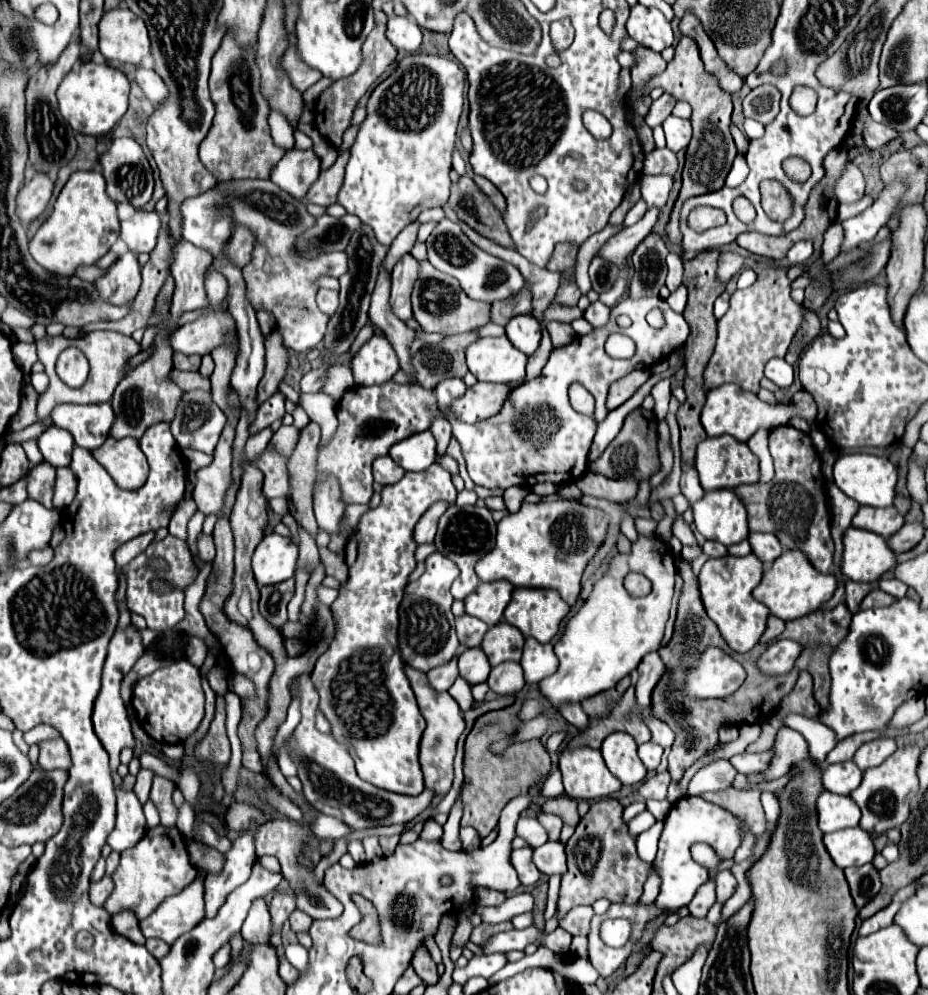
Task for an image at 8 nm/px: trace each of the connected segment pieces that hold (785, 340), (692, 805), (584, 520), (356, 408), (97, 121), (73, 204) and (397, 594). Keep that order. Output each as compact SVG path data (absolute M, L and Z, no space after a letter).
M757 261L751 263L751 269L757 273L757 281L743 291L735 291L729 299L729 311L719 319L715 353L711 355L703 375L705 391L721 387L723 383L735 383L757 395L765 363L773 357L785 357L803 319L803 307L793 303L789 295L791 279L787 277L787 271L759 267Z
M683 797L681 801L677 801L665 817L665 829L659 839L659 851L657 851L655 865L657 865L657 871L659 871L663 883L661 883L661 893L655 899L655 903L659 903L659 907L677 911L677 909L689 905L695 891L707 881L709 875L707 875L705 867L699 867L691 859L689 847L695 841L703 841L703 843L711 845L717 851L717 855L723 859L733 859L737 847L741 845L741 837L743 837L741 823L729 811L725 811L701 797Z
M555 499L537 505L523 503L517 513L509 513L497 523L497 543L491 553L477 561L475 571L481 581L505 579L515 587L555 589L569 605L575 605L583 571L603 545L607 527L607 513L579 501Z
M387 381L373 387L353 387L337 403L339 427L333 441L319 451L317 471L333 473L343 491L345 503L369 503L373 495L373 459L387 455L391 445L415 433L427 431L437 417L447 417L435 399L435 393L419 385L399 385Z
M93 61L75 65L73 71L69 71L59 89L59 109L63 119L77 131L85 135L105 135L109 133L121 119L121 115L127 111L127 97L129 97L129 81L119 71L109 67L107 63L97 65Z
M79 171L65 183L53 205L53 213L29 241L29 251L49 273L73 277L79 265L95 265L111 249L117 237L117 205L105 191L103 175L97 171Z
M433 463L429 469L419 473L405 473L405 477L395 485L385 485L381 491L381 503L375 509L369 509L361 515L355 533L349 537L345 547L345 563L349 565L349 579L343 585L345 591L339 591L337 601L331 605L337 635L329 649L317 659L311 673L313 687L319 693L319 709L331 723L331 733L339 743L349 745L357 773L363 781L393 793L419 795L423 791L423 773L419 765L419 741L425 731L425 719L419 713L415 695L411 691L409 679L405 675L405 661L399 653L397 627L399 627L399 603L403 591L413 573L415 549L413 527L419 517L439 499L453 503L457 491L451 483L451 473L447 473L439 463Z

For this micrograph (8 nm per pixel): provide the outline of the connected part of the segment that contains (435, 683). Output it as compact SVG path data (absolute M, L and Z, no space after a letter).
M453 657L451 661L431 669L427 673L427 677L429 677L431 687L435 687L435 691L447 691L455 683L455 679L459 677L459 673L457 673L457 659Z

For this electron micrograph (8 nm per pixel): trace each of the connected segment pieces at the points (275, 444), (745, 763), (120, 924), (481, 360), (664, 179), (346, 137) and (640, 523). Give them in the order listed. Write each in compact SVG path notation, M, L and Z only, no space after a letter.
M281 425L281 427L273 433L269 445L271 445L277 453L281 453L283 457L289 457L289 455L293 453L295 445L297 445L297 439L299 439L299 431L297 431L293 425L289 425L289 427L287 427L287 425Z
M761 751L761 753L741 753L731 757L731 765L739 773L751 773L751 771L763 771L763 767L769 767L773 759L773 751Z
M121 911L119 915L113 915L113 927L117 933L127 937L129 941L145 945L145 937L139 929L139 921L135 919L135 915L131 915L131 911Z
M481 337L465 349L467 367L479 381L511 383L525 377L527 355L503 337Z
M661 173L655 177L641 177L641 195L643 199L655 199L657 207L663 207L667 201L667 195L671 191L673 177L669 173Z
M361 124L351 126L350 129L347 129L343 135L343 142L342 145L339 147L338 152L342 153L343 151L346 151L350 149L350 147L353 145L355 141L355 136L357 135L357 132L360 128Z
M635 519L635 527L637 527L637 533L639 535L645 535L649 539L655 539L655 527L657 527L657 521L653 519Z

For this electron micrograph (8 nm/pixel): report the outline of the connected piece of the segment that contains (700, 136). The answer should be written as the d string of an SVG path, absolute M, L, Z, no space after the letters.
M681 37L677 47L675 47L675 57L667 63L667 69L653 77L643 93L633 93L633 97L643 97L649 95L651 89L655 87L663 87L669 95L673 95L677 101L687 101L693 109L693 139L687 147L687 157L685 157L685 169L683 169L683 187L679 191L679 197L675 201L675 207L671 211L671 219L665 227L667 239L677 245L679 243L679 211L683 201L687 201L689 197L695 195L703 195L703 193L711 193L711 191L719 191L725 183L725 177L733 165L733 159L737 155L733 137L729 133L729 125L731 125L731 111L733 111L733 103L731 103L731 95L727 95L725 91L719 91L719 87L715 87L715 79L711 79L711 75L707 75L707 71L703 71L703 61L699 59L699 51L695 47L693 39Z

